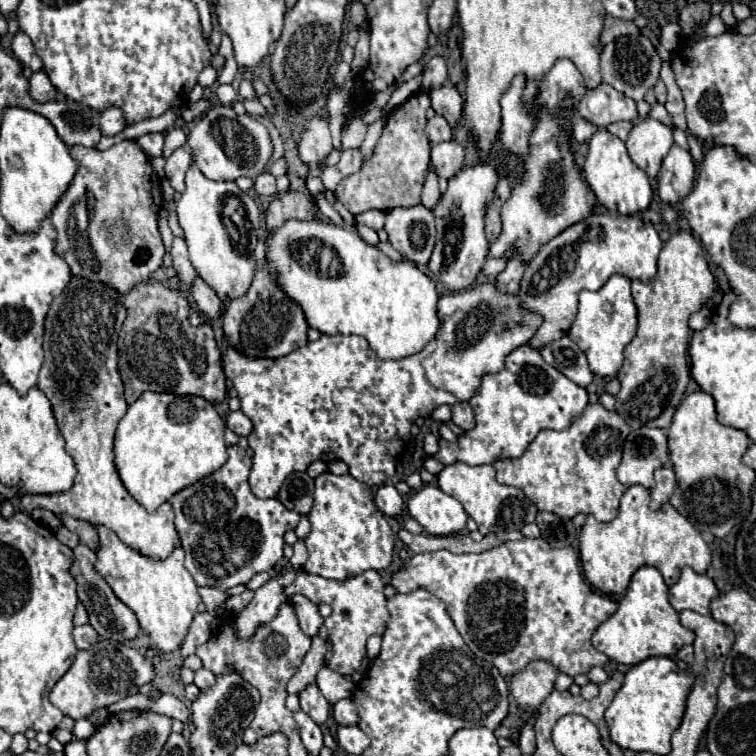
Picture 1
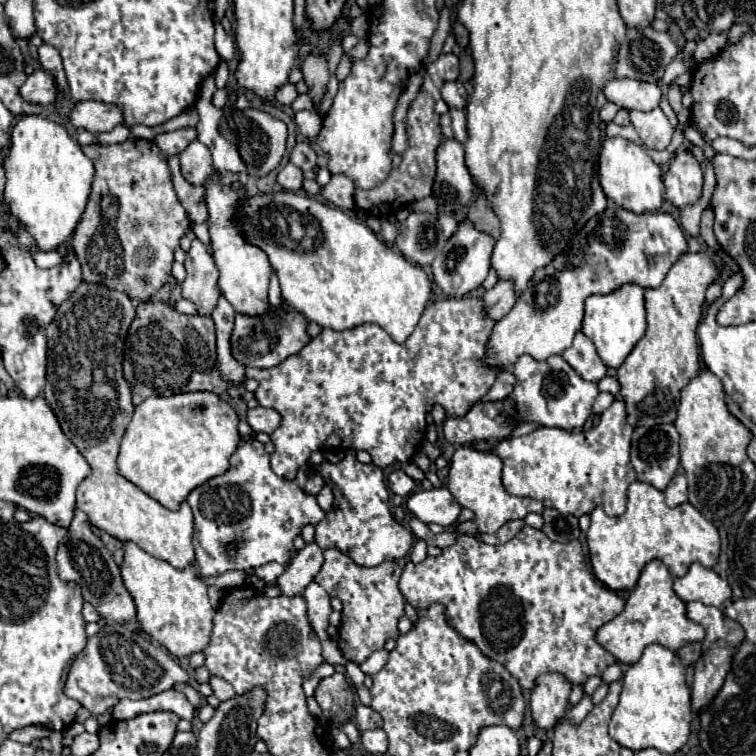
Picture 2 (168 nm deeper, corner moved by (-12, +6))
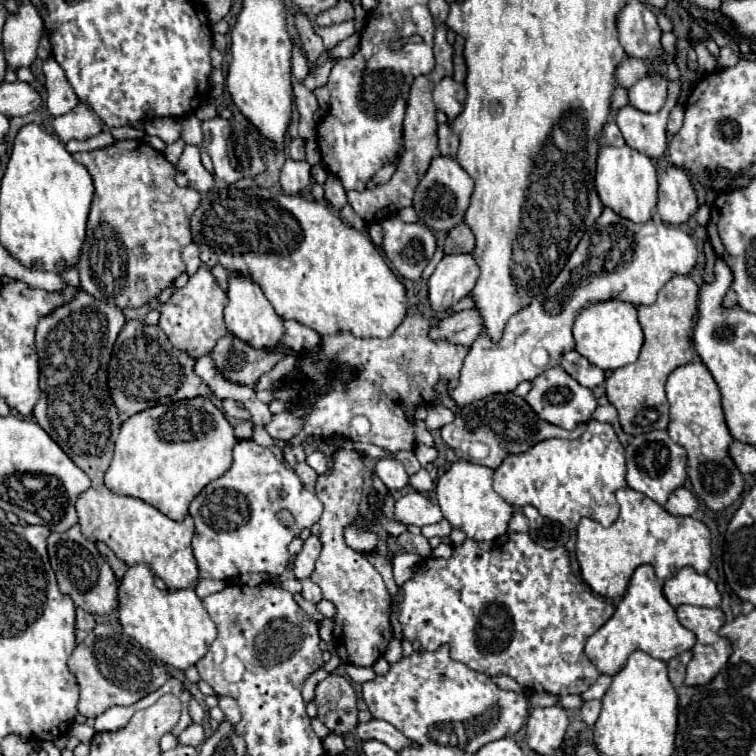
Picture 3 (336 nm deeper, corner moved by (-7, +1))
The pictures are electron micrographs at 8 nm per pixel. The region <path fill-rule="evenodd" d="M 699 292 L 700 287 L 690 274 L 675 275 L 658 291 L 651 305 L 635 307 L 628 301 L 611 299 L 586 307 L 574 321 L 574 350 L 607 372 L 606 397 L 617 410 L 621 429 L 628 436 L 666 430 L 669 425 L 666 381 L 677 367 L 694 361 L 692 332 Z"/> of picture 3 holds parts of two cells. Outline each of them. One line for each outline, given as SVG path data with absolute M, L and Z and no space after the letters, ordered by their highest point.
M675 275L658 291L651 305L637 306L638 318L644 333L639 357L634 363L607 373L604 379L606 397L619 414L621 429L628 436L649 431L666 430L670 420L670 405L666 394L669 375L695 358L692 344L694 322L698 314L700 287L688 275Z
M620 299L594 303L579 312L572 327L572 337L576 344L574 350L607 373L634 363L644 342L637 307Z

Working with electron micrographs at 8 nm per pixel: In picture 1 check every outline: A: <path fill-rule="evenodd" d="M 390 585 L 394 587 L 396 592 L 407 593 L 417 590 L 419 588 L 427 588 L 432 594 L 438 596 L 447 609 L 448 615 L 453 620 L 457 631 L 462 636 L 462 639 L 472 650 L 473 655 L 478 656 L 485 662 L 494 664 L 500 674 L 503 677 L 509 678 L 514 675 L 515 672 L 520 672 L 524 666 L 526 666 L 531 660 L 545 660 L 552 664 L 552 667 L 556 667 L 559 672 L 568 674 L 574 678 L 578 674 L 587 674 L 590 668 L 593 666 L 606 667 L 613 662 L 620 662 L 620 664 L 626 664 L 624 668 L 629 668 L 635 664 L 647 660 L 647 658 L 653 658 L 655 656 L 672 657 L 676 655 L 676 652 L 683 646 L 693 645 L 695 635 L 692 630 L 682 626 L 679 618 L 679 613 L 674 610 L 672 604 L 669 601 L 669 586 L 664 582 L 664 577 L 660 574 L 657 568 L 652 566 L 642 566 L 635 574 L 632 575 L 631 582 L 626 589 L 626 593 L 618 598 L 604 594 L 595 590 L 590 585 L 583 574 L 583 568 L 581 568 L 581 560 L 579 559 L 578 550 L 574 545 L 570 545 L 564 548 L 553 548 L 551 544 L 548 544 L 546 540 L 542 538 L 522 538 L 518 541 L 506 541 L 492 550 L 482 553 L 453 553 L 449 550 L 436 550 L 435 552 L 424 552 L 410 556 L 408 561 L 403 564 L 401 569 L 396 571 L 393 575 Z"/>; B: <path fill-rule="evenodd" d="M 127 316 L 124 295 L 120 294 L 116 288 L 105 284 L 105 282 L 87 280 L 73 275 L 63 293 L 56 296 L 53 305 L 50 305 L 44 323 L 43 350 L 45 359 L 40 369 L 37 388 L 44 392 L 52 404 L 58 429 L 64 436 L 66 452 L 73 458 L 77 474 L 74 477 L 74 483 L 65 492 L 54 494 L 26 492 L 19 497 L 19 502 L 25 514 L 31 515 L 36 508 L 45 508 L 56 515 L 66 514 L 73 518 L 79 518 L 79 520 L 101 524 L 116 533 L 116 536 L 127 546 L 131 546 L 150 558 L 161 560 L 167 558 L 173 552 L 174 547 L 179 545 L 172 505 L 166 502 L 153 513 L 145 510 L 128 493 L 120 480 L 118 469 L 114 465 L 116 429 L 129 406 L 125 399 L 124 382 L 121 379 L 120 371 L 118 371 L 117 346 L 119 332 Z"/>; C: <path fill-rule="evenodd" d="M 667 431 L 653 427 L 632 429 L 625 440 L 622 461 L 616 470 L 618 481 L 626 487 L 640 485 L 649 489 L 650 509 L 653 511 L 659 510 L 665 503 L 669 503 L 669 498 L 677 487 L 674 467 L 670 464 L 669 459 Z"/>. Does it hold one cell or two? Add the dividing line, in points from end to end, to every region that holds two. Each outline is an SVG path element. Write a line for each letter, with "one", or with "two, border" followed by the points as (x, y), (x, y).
A: two, border (619, 600), (618, 607), (593, 632), (590, 639), (591, 643), (610, 662)
B: one
C: two, border (669, 464), (662, 465), (653, 472), (654, 483), (651, 489)

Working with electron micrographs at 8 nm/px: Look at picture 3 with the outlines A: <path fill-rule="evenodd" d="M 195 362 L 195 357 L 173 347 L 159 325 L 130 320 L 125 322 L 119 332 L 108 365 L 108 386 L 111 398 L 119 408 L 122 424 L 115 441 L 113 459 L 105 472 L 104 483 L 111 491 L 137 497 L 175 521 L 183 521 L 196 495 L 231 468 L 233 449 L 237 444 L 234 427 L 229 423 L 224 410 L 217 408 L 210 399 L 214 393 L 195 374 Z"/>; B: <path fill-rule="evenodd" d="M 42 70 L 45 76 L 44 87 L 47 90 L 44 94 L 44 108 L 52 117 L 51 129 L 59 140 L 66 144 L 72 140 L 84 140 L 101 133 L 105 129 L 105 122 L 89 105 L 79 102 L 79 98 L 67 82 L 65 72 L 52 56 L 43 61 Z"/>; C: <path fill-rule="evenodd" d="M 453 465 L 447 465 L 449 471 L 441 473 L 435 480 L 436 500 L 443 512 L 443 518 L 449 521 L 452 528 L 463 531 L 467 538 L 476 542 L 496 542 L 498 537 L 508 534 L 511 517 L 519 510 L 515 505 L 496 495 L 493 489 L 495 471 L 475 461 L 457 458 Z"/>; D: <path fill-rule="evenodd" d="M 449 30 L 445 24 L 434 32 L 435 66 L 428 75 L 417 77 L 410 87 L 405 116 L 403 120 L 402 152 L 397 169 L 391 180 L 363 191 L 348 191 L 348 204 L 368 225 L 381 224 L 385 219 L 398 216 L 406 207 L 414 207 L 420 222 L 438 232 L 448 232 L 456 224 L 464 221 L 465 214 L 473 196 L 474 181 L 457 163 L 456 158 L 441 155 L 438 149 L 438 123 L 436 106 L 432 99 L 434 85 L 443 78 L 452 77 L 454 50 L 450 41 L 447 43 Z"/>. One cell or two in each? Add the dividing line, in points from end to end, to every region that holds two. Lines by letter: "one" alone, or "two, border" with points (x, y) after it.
A: two, border (209, 398), (193, 396), (157, 404), (135, 412), (122, 422)
B: two, border (79, 103), (63, 114), (52, 118)
C: one
D: two, border (439, 155), (428, 164), (427, 170), (416, 185), (412, 206)

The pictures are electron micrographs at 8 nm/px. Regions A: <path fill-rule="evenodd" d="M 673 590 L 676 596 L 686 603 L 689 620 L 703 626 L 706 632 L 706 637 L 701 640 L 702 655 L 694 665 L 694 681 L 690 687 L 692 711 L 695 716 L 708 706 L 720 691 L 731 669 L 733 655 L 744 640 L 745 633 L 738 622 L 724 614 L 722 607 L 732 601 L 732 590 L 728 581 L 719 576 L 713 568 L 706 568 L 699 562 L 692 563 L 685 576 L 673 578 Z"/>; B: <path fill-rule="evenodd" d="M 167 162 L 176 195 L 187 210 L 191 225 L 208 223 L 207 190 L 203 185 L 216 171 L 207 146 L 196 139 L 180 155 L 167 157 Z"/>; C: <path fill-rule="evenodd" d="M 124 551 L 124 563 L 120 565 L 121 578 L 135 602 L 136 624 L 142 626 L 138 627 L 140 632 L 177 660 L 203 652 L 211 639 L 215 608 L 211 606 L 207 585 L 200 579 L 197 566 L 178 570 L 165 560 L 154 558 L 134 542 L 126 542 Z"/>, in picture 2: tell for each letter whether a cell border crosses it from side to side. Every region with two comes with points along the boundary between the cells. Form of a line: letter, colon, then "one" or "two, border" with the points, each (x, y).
A: two, border (686, 603), (697, 600), (721, 608)
B: two, border (179, 155), (181, 174), (192, 184), (202, 185)
C: one

